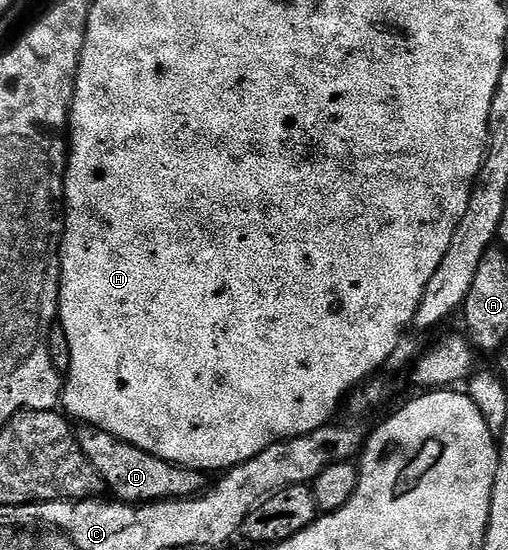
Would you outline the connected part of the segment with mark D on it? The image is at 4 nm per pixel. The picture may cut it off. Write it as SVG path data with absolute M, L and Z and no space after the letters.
M81 426L76 434L83 454L101 475L104 487L110 488L120 503L140 506L157 504L160 500L186 500L200 496L207 487L206 477L197 469L181 468L163 458L155 458L155 454L147 454L147 450L139 450L131 442L123 442L103 430Z

